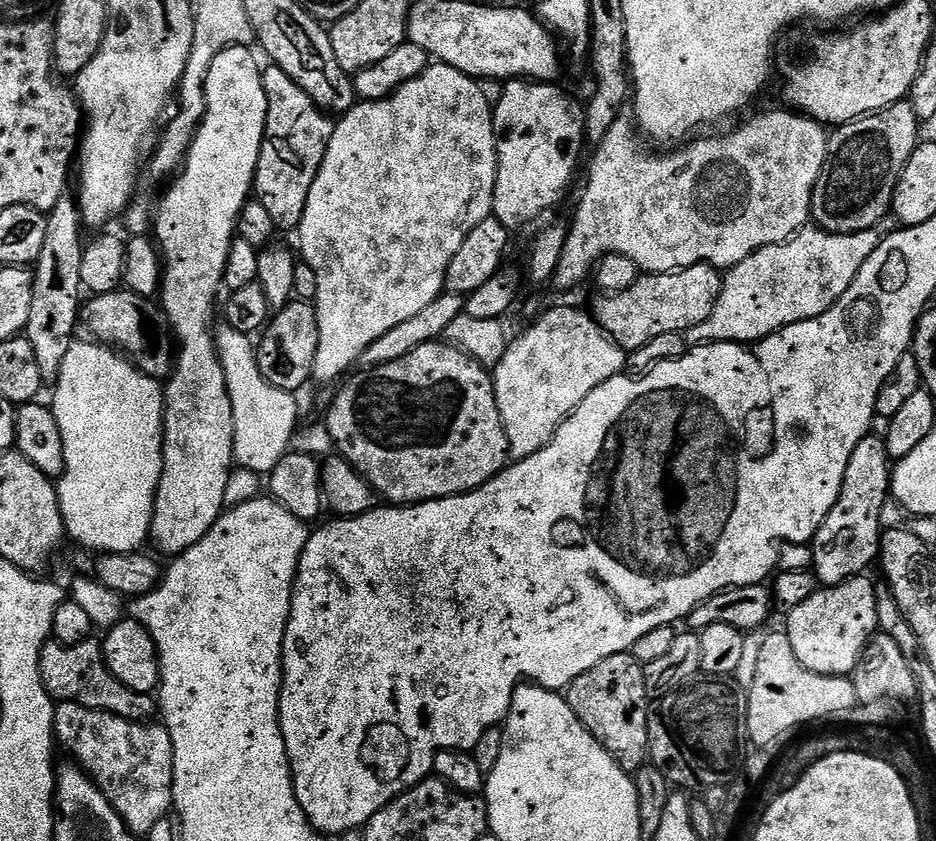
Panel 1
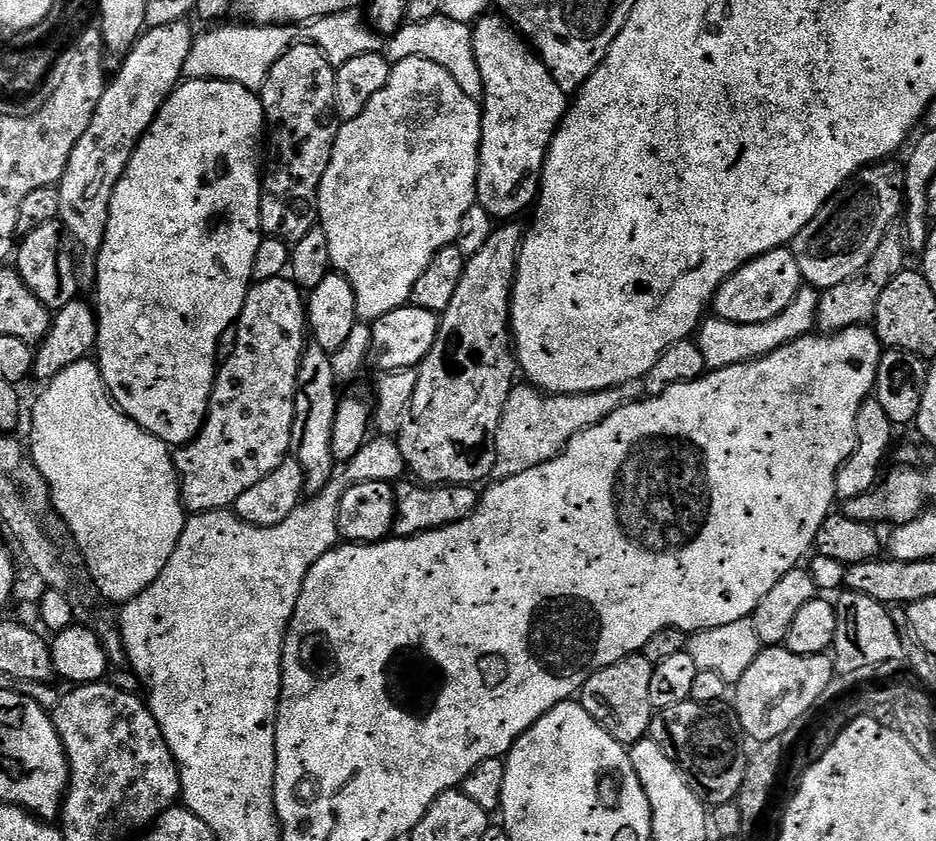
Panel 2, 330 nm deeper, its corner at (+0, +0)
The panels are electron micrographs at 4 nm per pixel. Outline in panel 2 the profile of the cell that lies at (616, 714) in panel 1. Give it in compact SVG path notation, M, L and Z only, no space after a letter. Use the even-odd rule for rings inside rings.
M633 654L599 668L584 681L578 693L578 702L617 740L625 746L636 744L649 735L654 709L650 698L650 678L653 664L643 654Z

